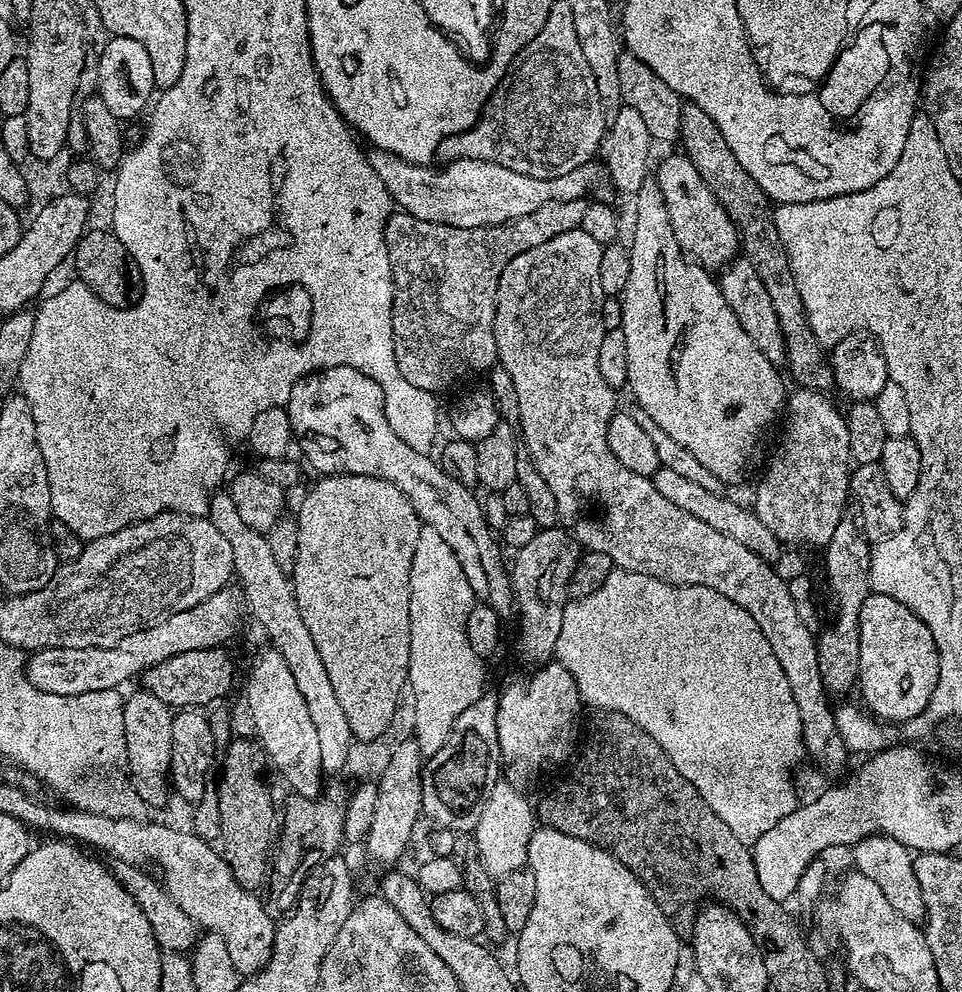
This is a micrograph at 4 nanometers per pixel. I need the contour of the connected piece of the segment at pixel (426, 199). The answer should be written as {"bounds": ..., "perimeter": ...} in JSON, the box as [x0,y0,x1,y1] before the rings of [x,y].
{"bounds":[366,150,614,228],"perimeter":[[[379,150],[369,151],[366,159],[374,174],[382,178],[382,186],[386,186],[386,190],[392,195],[393,205],[399,211],[407,212],[414,220],[438,222],[455,228],[485,228],[514,222],[518,218],[526,218],[526,214],[534,214],[534,210],[539,210],[541,206],[546,206],[550,202],[584,200],[587,192],[596,202],[611,201],[611,196],[614,195],[608,169],[600,162],[583,164],[578,166],[578,170],[570,170],[570,174],[562,174],[558,178],[530,178],[526,174],[518,174],[518,170],[506,170],[506,166],[485,160],[454,160],[445,163],[444,172],[439,172],[436,166],[410,164],[389,152]]]}

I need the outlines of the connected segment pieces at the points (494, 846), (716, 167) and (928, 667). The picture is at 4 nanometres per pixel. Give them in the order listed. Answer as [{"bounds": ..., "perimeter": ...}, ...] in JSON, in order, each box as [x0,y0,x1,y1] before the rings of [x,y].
[{"bounds":[474,782,534,878],"perimeter":[[[497,782],[494,790],[490,790],[490,798],[486,798],[482,818],[478,818],[478,826],[474,830],[476,848],[480,851],[477,852],[478,859],[494,878],[525,867],[528,862],[528,847],[534,831],[534,808],[519,792],[515,784]]]},{"bounds":[678,103,836,393],"perimeter":[[[681,103],[678,140],[684,143],[683,155],[694,162],[694,170],[702,174],[702,182],[706,182],[714,198],[718,198],[726,210],[730,222],[734,222],[736,233],[740,235],[743,259],[748,260],[754,270],[758,270],[758,278],[766,286],[770,302],[774,302],[774,314],[778,314],[778,326],[782,326],[786,346],[786,372],[788,368],[800,388],[831,393],[836,388],[832,365],[818,338],[814,338],[814,330],[810,330],[808,325],[806,310],[790,270],[790,258],[786,258],[786,246],[782,246],[782,238],[778,238],[778,226],[772,217],[774,208],[767,194],[762,186],[758,186],[758,182],[754,182],[754,178],[750,178],[750,174],[746,174],[746,170],[742,170],[742,166],[738,166],[738,158],[734,158],[734,150],[730,150],[726,138],[722,138],[722,130],[718,130],[710,114],[706,114],[706,110],[697,104]]]},{"bounds":[858,592,938,722],"perimeter":[[[872,592],[866,602],[862,602],[858,662],[858,692],[864,695],[873,717],[903,722],[926,710],[930,694],[934,694],[934,686],[938,682],[938,650],[934,634],[926,630],[926,622],[902,606],[902,602],[877,592]]]}]

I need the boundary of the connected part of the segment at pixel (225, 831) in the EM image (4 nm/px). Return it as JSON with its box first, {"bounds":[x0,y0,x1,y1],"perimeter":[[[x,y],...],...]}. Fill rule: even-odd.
{"bounds":[215,739,278,890],"perimeter":[[[233,739],[227,745],[224,765],[220,768],[220,784],[215,785],[218,794],[218,814],[222,814],[222,830],[218,841],[219,851],[230,866],[230,874],[238,886],[249,890],[265,887],[270,875],[270,853],[274,848],[274,833],[278,828],[278,804],[272,801],[260,771],[266,768],[263,748],[255,739]]]}

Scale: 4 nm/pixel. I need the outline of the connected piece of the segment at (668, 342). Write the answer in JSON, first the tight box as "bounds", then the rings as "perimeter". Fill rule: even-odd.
{"bounds":[619,178,786,486],"perimeter":[[[648,178],[635,192],[636,221],[632,224],[630,243],[630,282],[620,300],[622,322],[619,328],[626,338],[626,362],[628,363],[627,387],[636,395],[635,403],[674,442],[686,446],[710,474],[714,474],[725,486],[740,480],[760,435],[768,423],[781,415],[786,404],[786,391],[780,381],[781,369],[754,346],[750,334],[742,330],[742,322],[734,318],[734,310],[726,306],[722,290],[709,269],[689,262],[681,252],[670,226],[666,202],[655,179]]]}

